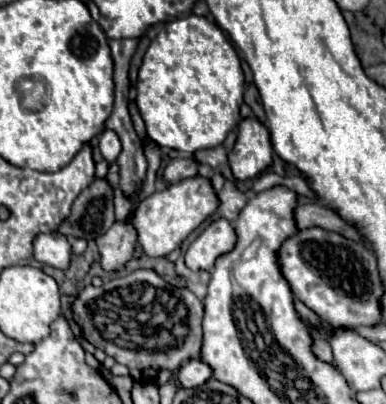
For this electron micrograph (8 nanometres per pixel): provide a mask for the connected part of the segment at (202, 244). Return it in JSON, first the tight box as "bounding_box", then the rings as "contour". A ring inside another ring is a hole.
{"bounding_box":[185,220,235,270],"contour":[[[227,220],[211,222],[185,252],[185,264],[191,270],[213,270],[217,256],[229,252],[235,246],[235,230]]]}

